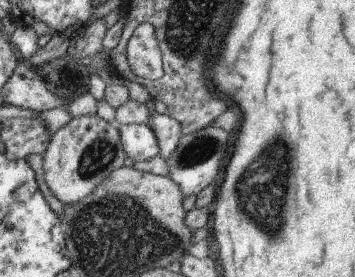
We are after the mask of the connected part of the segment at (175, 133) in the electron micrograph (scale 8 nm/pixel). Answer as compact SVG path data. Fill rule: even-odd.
M149 100L144 105L149 110L147 126L153 132L155 140L157 140L158 154L161 158L169 158L169 154L175 150L175 146L177 146L177 142L179 142L179 138L182 136L179 123L175 122L175 119L167 114L155 112L153 101Z

